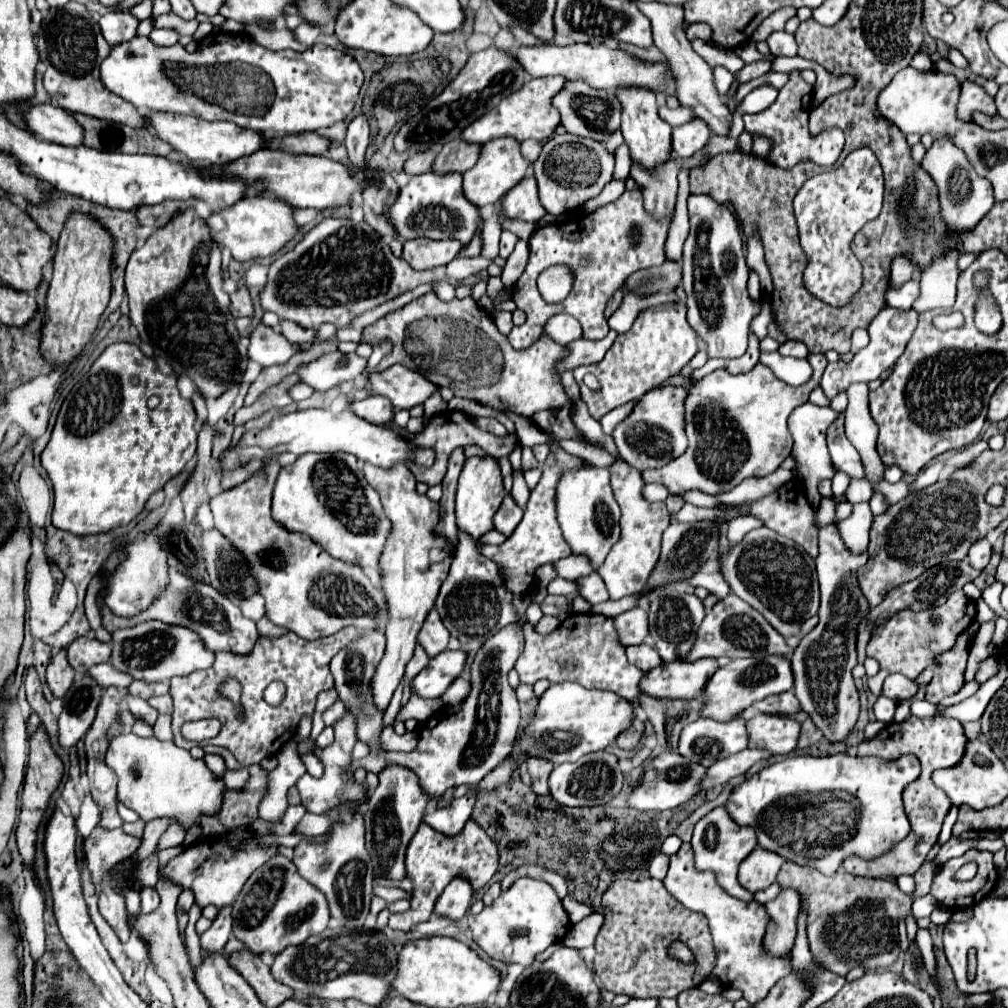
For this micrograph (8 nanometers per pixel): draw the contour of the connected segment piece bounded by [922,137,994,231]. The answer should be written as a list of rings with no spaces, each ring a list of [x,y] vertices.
[[[940,137],[934,139],[932,147],[926,151],[922,159],[922,167],[932,175],[932,179],[938,185],[938,195],[940,195],[940,215],[944,217],[944,223],[948,229],[956,231],[968,231],[972,229],[994,205],[994,195],[992,195],[992,183],[978,173],[974,173],[972,165],[968,165],[968,159],[964,157],[962,149],[952,143],[950,137]]]

